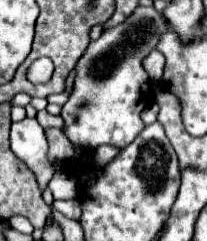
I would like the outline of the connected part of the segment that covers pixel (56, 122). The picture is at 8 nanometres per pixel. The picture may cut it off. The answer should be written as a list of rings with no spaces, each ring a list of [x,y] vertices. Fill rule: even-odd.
[[[40,110],[40,112],[36,114],[36,120],[40,122],[42,128],[50,128],[50,126],[62,128],[62,118],[60,118],[60,116],[52,116],[52,114],[48,114],[46,110]]]

